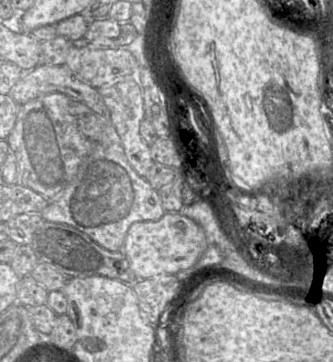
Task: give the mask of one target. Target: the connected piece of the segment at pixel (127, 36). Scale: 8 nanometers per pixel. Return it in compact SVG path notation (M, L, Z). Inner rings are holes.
M106 17L89 21L82 43L92 47L128 48L137 36L138 32L130 21L118 22Z

